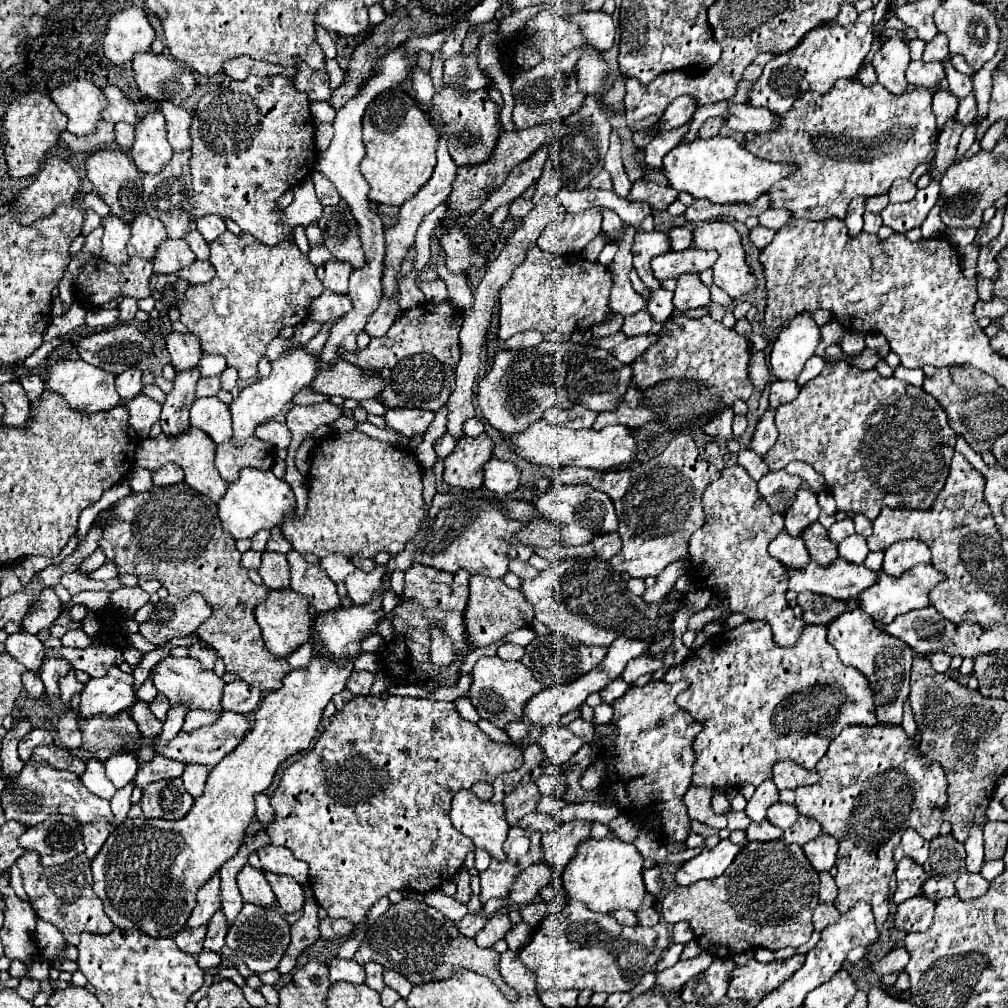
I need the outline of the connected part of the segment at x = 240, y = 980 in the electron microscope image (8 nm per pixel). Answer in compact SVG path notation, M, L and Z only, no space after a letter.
M221 968L214 978L214 982L218 982L218 980L229 979L238 986L246 985L244 977L240 975L240 973L235 968Z

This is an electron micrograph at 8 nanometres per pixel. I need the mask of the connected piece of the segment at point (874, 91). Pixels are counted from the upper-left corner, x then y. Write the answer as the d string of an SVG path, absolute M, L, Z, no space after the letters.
M852 80L834 82L834 86L826 94L800 94L792 110L788 110L788 114L780 118L782 130L776 130L774 134L756 134L752 140L746 140L742 144L750 152L760 152L760 158L786 164L794 162L798 166L798 170L790 174L790 178L784 178L782 182L766 190L766 194L770 196L770 208L784 208L794 218L816 222L828 218L844 220L848 204L854 196L886 194L894 180L908 178L916 166L934 160L938 122L932 112L932 96L934 90L918 90L916 86L908 86L906 94L890 94L880 84L864 86Z

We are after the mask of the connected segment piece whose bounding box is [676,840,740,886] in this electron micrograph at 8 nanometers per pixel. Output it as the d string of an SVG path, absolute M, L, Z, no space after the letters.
M720 840L720 844L716 844L714 848L704 848L702 854L686 860L676 872L676 882L680 886L690 886L698 880L718 878L732 864L732 858L738 852L740 846L732 844L730 840Z

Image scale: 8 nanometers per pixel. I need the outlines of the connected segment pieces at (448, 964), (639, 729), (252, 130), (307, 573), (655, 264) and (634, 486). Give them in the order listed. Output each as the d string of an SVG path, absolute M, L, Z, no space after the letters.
M400 900L396 904L390 902L388 912L384 912L368 926L366 938L358 948L358 952L354 954L354 960L360 966L364 966L366 962L378 962L384 968L398 970L412 984L446 980L450 978L450 972L454 968L464 968L490 978L506 996L506 1000L518 998L518 992L506 986L500 976L500 970L498 970L500 954L494 952L492 948L480 948L472 938L462 936L456 930L456 924L446 920L442 912L428 906L426 902L412 902L412 900Z
M662 678L650 680L646 686L630 686L626 694L612 704L612 724L616 724L618 736L610 748L598 754L598 758L606 762L606 776L602 784L596 790L584 790L580 780L586 770L566 770L568 788L556 790L552 796L558 802L578 804L598 802L604 794L608 794L610 804L626 814L636 814L644 820L658 818L658 826L666 842L684 844L690 834L690 818L686 814L684 794L688 792L694 774L692 742L698 730L702 730L702 722L694 722L694 718L676 704L676 696L686 690L686 686L686 680L666 684Z
M282 74L258 78L250 76L242 82L226 82L210 92L206 92L196 104L194 118L190 124L192 136L192 208L190 218L196 220L206 214L220 214L222 218L232 218L244 232L250 232L260 242L274 246L284 238L292 240L294 228L280 222L280 210L276 210L276 200L290 188L298 186L304 178L314 172L316 164L316 144L314 144L314 118L310 114L306 94L298 92L292 78Z
M290 550L286 554L290 566L290 588L298 594L304 594L310 600L310 606L316 614L334 610L340 606L334 582L318 564L308 564L302 554Z
M688 248L682 252L666 252L660 254L658 258L652 258L650 266L652 266L652 274L658 280L668 280L668 278L678 278L686 272L704 272L708 270L708 266L714 266L714 262L718 260L718 252L714 250L696 250L696 248Z
M678 434L672 438L672 442L666 446L666 450L660 456L654 456L648 462L634 464L626 470L582 470L582 468L560 468L560 480L566 484L588 484L592 488L598 488L600 492L608 494L616 506L618 514L618 534L622 538L620 552L610 560L612 568L616 572L628 572L634 578L648 578L648 576L660 576L660 572L674 560L688 554L688 540L702 522L706 522L706 514L702 514L702 490L708 486L708 482L714 482L718 478L720 470L700 458L698 448L690 434Z

